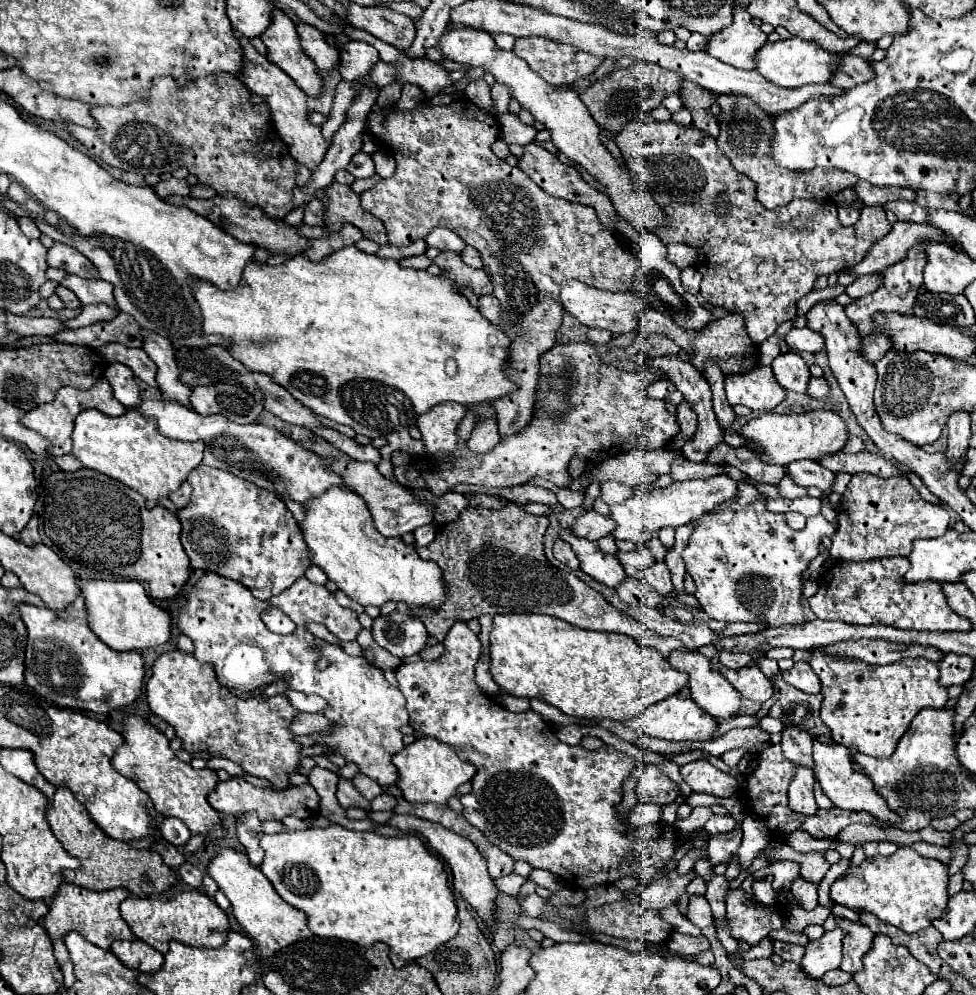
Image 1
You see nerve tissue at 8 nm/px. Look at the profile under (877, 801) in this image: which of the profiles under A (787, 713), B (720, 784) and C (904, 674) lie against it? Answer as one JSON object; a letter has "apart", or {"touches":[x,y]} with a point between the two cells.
{"A":{"touches":[823,742]},"B":"apart","C":{"touches":[842,745]}}

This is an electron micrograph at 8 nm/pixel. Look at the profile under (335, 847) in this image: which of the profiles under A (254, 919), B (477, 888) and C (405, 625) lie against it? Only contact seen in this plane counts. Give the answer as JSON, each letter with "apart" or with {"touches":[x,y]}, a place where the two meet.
{"A":{"touches":[286,901]},"B":{"touches":[425,842]},"C":"apart"}

